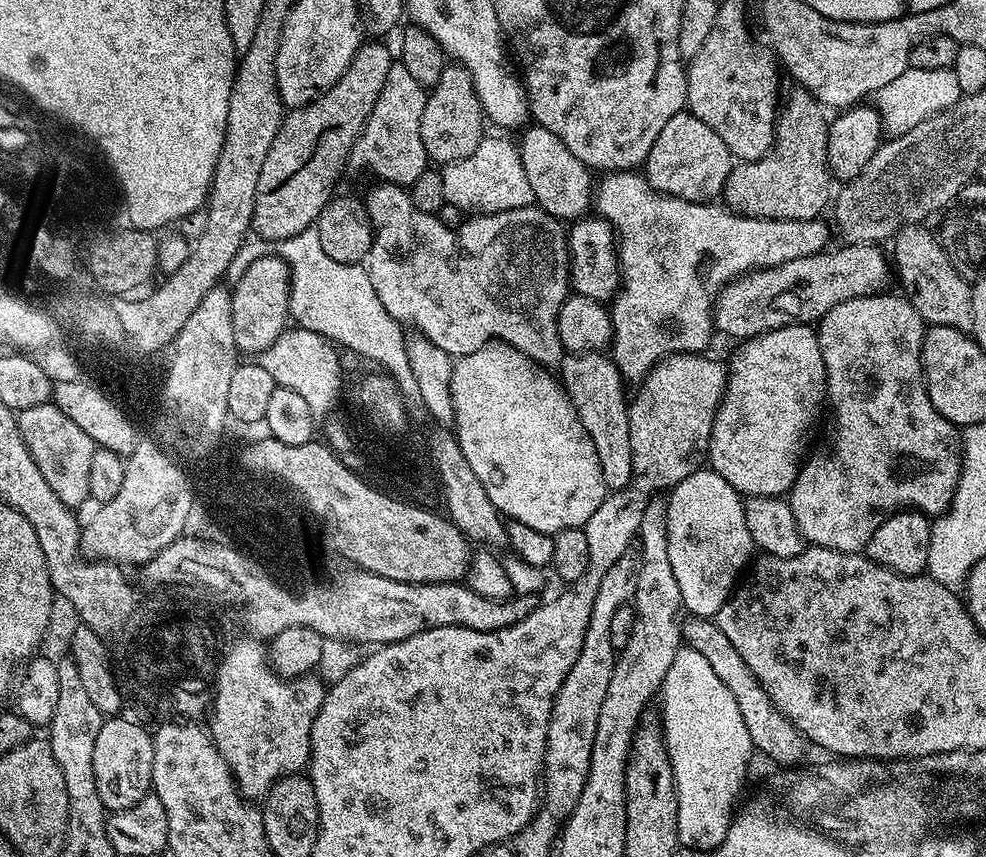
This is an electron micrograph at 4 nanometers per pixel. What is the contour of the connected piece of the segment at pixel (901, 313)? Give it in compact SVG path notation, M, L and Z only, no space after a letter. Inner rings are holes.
M877 294L854 298L850 302L842 302L834 306L834 310L827 312L818 321L818 346L822 346L822 362L826 362L826 382L828 383L827 403L832 408L832 416L836 425L832 428L832 436L824 440L800 465L798 478L793 482L792 488L786 493L790 510L794 510L794 522L798 522L798 530L802 538L809 545L818 548L829 548L839 552L863 553L867 549L870 538L874 538L874 530L882 526L888 516L905 510L923 512L929 518L935 518L945 512L952 504L954 490L958 486L960 477L960 462L962 459L962 436L957 425L951 424L938 410L934 410L934 402L930 402L928 387L924 381L924 333L926 325L923 318L914 310L914 306L903 295L888 296Z

